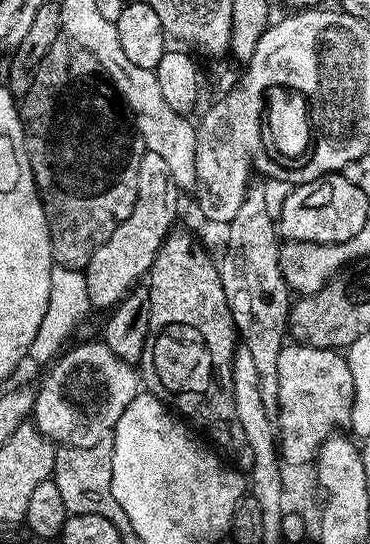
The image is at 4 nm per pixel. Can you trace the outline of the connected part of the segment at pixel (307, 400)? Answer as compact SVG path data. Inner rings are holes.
M286 344L280 352L278 379L276 441L281 461L288 464L314 462L324 440L350 420L354 389L345 357L336 350Z

